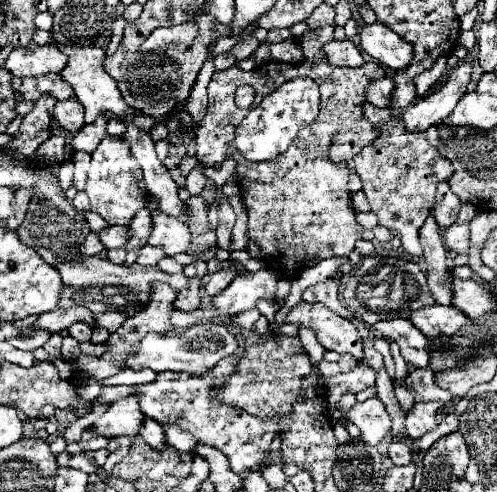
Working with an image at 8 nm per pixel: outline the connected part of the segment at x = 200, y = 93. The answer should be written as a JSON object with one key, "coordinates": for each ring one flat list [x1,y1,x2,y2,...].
{"coordinates":[[208,55,204,67,202,67,200,73,198,73,198,79,196,79,196,85,194,85,194,89,192,89,192,95,190,95,188,103,186,103,186,107,188,107,190,115,192,115,192,125,198,125,198,123,202,121,202,117,206,115,208,83,210,83,214,71,216,71,216,69,214,69,214,63,212,63,212,57]]}

